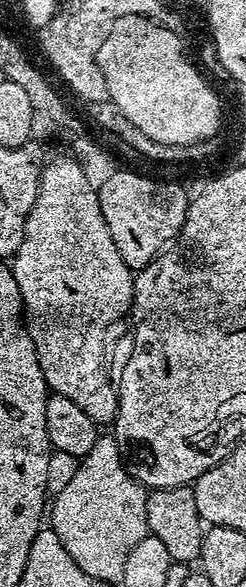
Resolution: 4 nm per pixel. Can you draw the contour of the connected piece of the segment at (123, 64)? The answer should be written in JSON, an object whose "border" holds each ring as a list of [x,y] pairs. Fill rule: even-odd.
{"border":[[[145,16],[120,18],[98,51],[98,68],[108,86],[108,99],[137,130],[156,142],[196,143],[213,137],[224,117],[218,96],[190,65],[177,31]]]}

